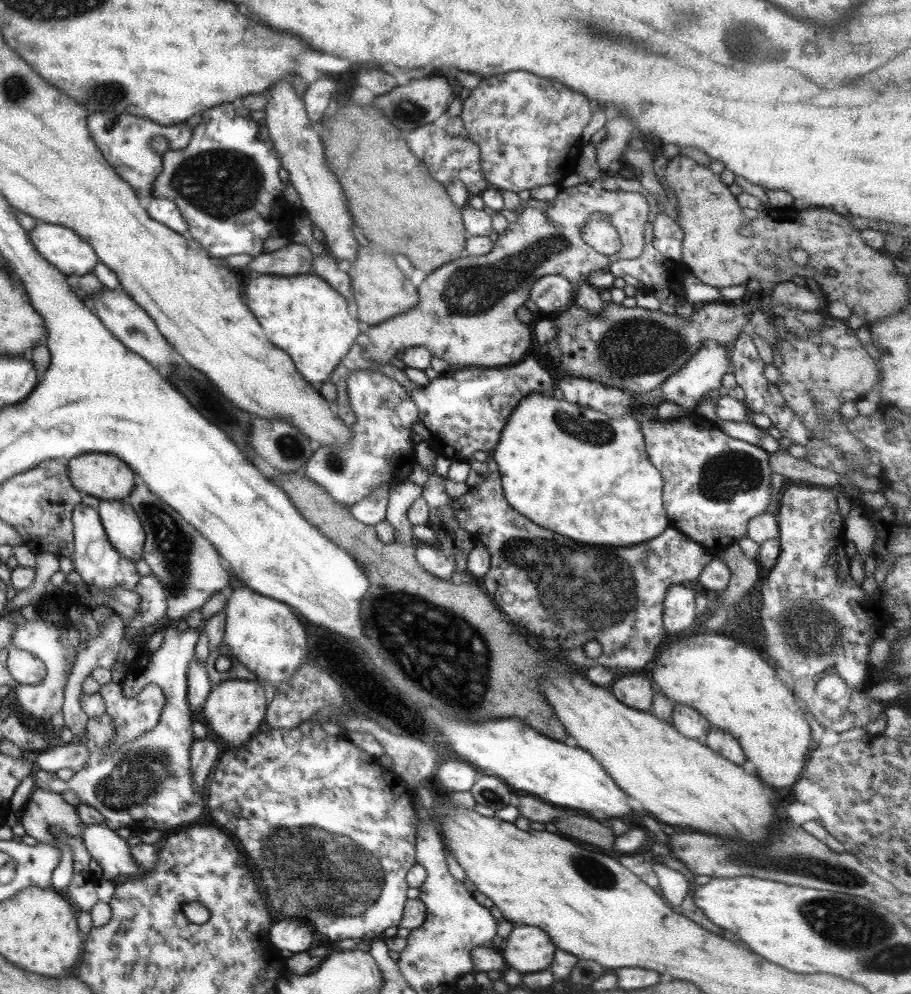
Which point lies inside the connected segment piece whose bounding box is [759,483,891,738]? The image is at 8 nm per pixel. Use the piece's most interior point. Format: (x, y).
(817, 621)

